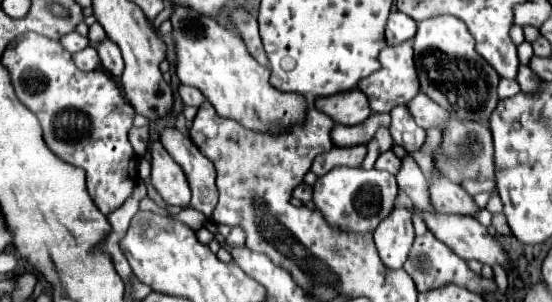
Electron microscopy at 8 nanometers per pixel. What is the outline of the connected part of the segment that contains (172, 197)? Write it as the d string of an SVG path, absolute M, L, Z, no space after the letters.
M159 141L151 143L149 149L151 149L151 165L153 165L151 169L153 187L167 205L187 209L191 201L191 191L183 169L179 169L179 165L169 157L169 153L163 149Z

